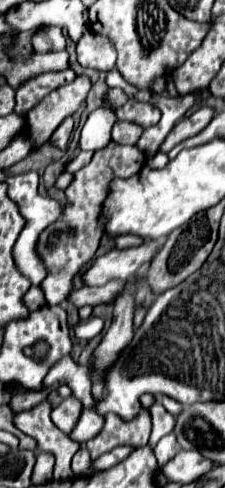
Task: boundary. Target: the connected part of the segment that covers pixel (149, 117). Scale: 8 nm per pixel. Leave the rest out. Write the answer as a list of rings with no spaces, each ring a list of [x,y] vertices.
[[[131,99],[117,109],[117,118],[121,119],[121,121],[137,123],[137,125],[147,129],[151,125],[157,125],[161,118],[161,112],[152,104]]]

